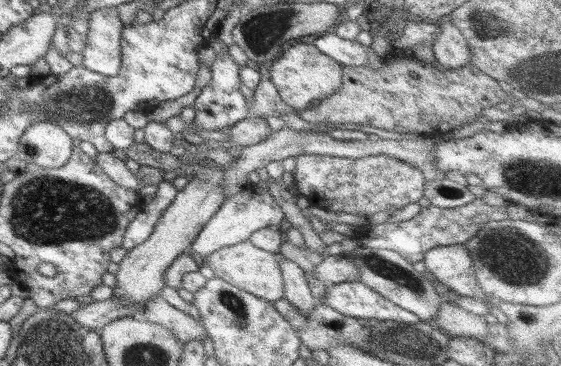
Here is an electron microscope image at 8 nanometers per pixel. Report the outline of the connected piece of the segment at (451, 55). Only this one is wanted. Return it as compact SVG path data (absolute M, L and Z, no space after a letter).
M445 18L437 23L440 31L430 43L436 65L457 69L470 63L470 51L462 33Z

